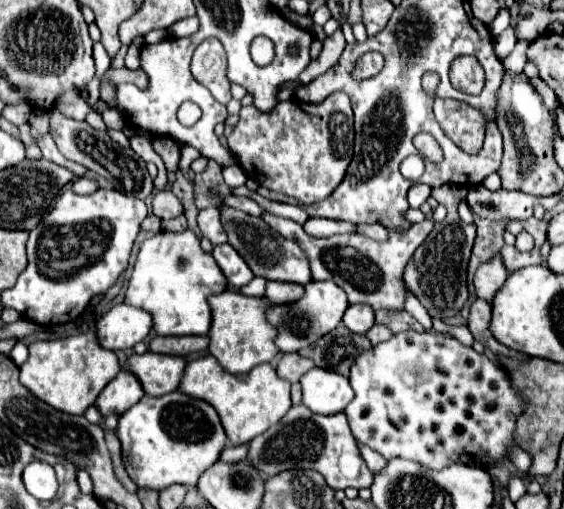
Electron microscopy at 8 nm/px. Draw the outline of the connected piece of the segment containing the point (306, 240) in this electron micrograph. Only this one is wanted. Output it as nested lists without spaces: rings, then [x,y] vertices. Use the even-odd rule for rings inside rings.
[[[438,204],[434,210],[434,220],[424,220],[422,224],[414,224],[412,230],[408,230],[404,236],[400,236],[394,230],[388,230],[390,238],[388,242],[376,242],[364,234],[352,232],[352,234],[340,234],[340,236],[330,236],[330,238],[314,238],[304,232],[300,224],[294,220],[286,220],[280,216],[272,216],[264,212],[264,220],[272,226],[272,230],[280,232],[282,236],[294,240],[300,244],[304,250],[310,270],[312,270],[312,280],[332,280],[342,290],[348,294],[350,304],[368,304],[374,310],[386,308],[386,310],[400,310],[404,308],[404,288],[402,288],[402,272],[406,262],[412,258],[414,250],[426,240],[430,234],[432,226],[446,216],[446,208]]]

